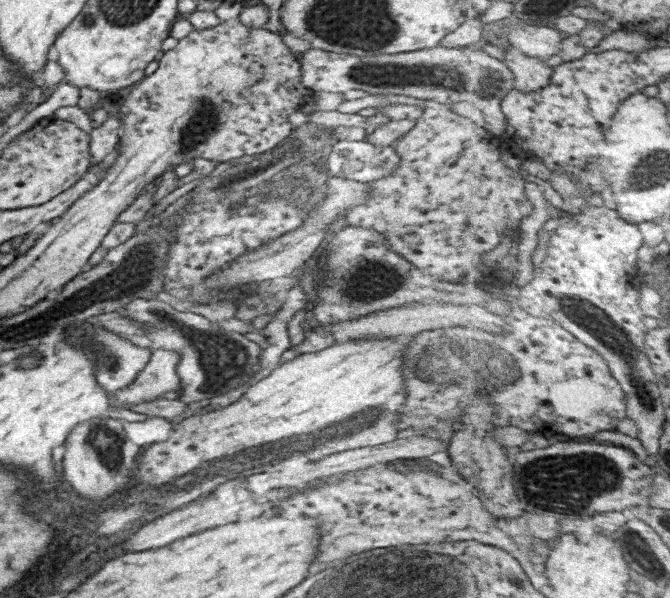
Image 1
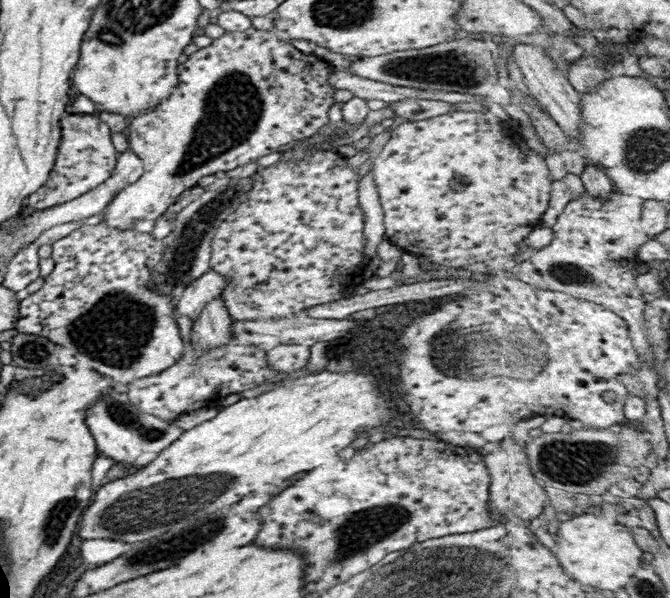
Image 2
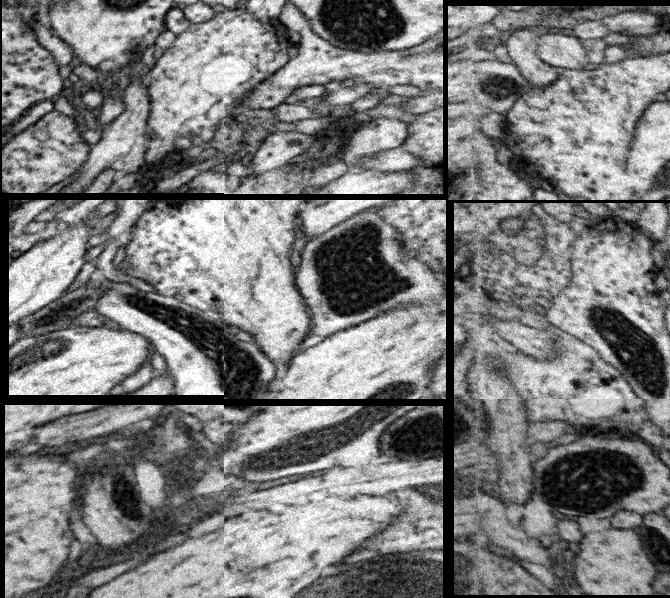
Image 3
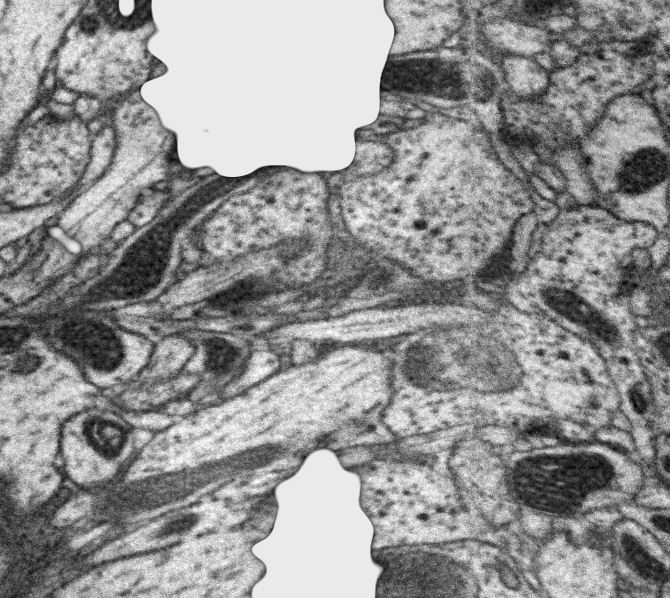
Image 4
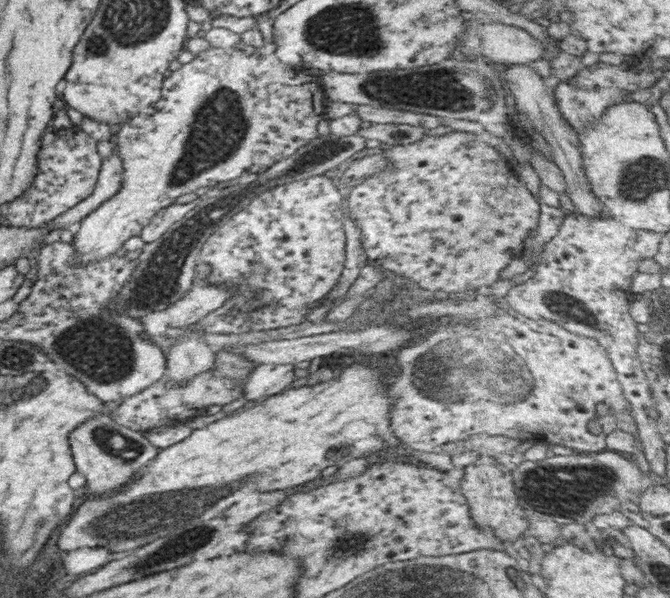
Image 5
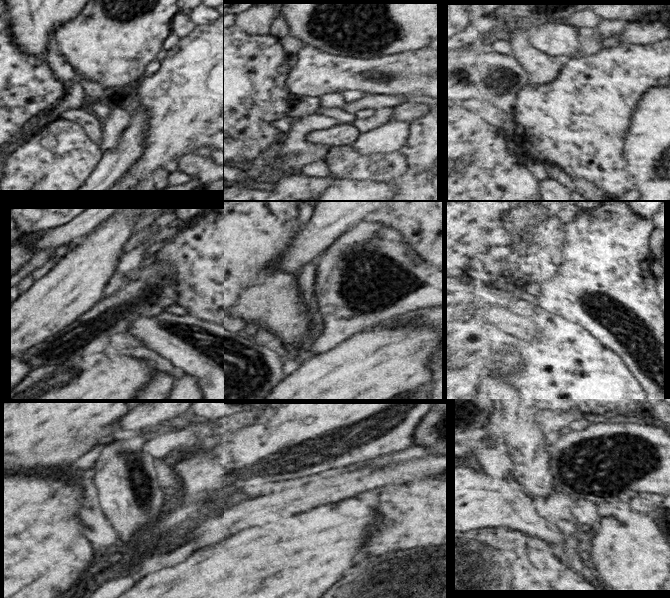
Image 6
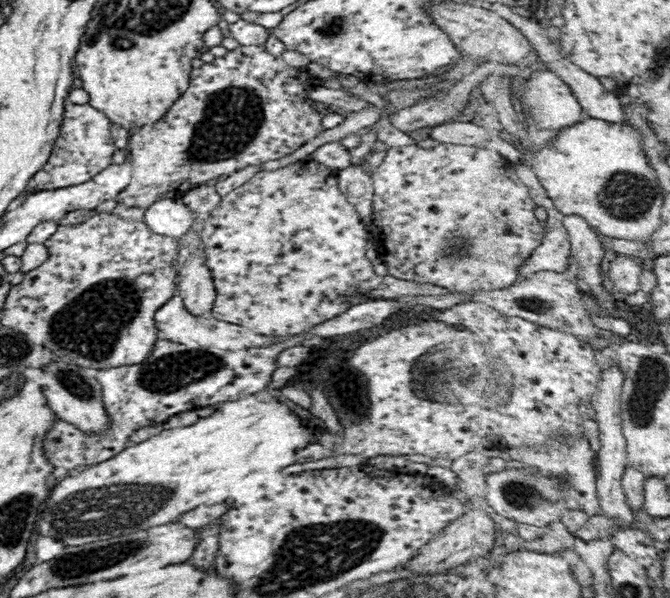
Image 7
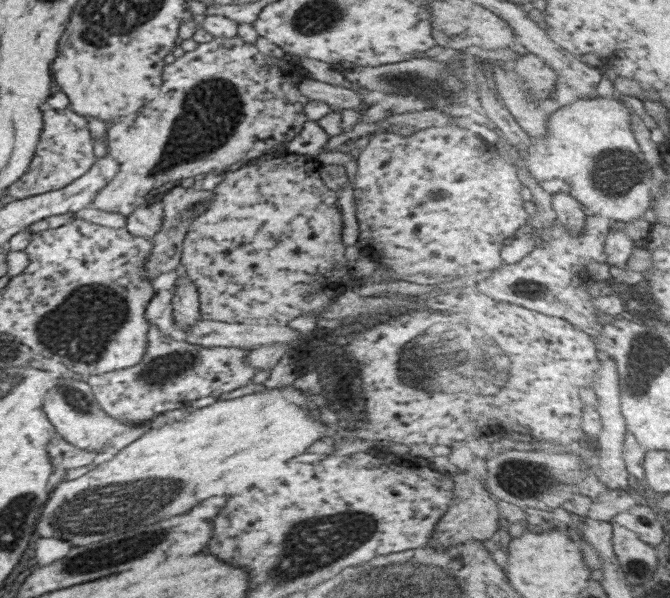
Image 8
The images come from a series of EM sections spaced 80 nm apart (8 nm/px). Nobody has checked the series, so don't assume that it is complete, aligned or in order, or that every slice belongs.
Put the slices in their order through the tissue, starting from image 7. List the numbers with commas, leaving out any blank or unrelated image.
7, 8, 2, 5, 4, 1, 6, 3

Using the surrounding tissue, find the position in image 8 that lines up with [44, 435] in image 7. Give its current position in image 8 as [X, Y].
[37, 440]

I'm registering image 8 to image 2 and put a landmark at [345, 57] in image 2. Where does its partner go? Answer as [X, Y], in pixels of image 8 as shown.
[326, 65]

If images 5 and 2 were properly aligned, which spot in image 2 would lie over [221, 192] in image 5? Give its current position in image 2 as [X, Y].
[235, 175]

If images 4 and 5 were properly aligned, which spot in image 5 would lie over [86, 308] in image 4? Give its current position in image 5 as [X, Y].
[98, 325]

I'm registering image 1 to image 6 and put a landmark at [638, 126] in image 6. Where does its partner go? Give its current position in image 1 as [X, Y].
[628, 133]

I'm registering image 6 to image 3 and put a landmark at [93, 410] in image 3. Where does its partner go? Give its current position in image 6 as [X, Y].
[111, 417]

